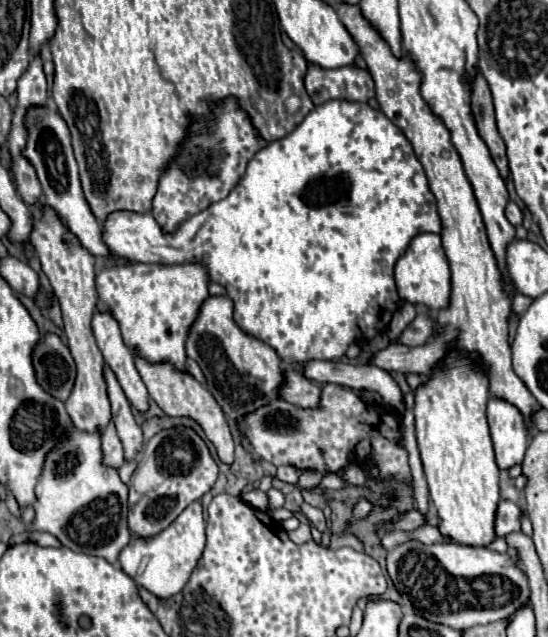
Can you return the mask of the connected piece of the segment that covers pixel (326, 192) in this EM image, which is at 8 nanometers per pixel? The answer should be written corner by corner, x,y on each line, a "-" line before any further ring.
326,101
318,107
314,107
306,115
306,119
290,135
286,135
284,139
272,141
268,147
260,149
254,155
254,159
246,167
246,175
242,177
242,181
232,189
232,193
226,199
212,203
202,213
184,221
176,233
172,233
172,235
162,233
162,229
154,221
152,213
134,213
134,211
114,211
100,223
100,227
102,227
102,241
108,247
112,259
164,263
164,265
184,263
184,261
202,261
208,267
210,279
224,285
230,299
234,301
236,323
252,337
270,345
278,353
278,357
282,361
286,361
294,371
298,371
298,361
340,359
350,345
350,331
354,331
356,327
368,339
372,339
376,333
384,331
392,319
392,313
398,309
398,303
400,303
396,283
394,283
394,265
396,265
398,257
406,251
406,247
414,235
426,233
426,231
440,233
440,229
442,229
440,217
436,211
436,199
434,199
432,191
428,189
428,179
424,175
424,169
422,169
420,161
416,159
406,135
390,119
386,119
382,111
376,113
368,105
352,103
352,101

